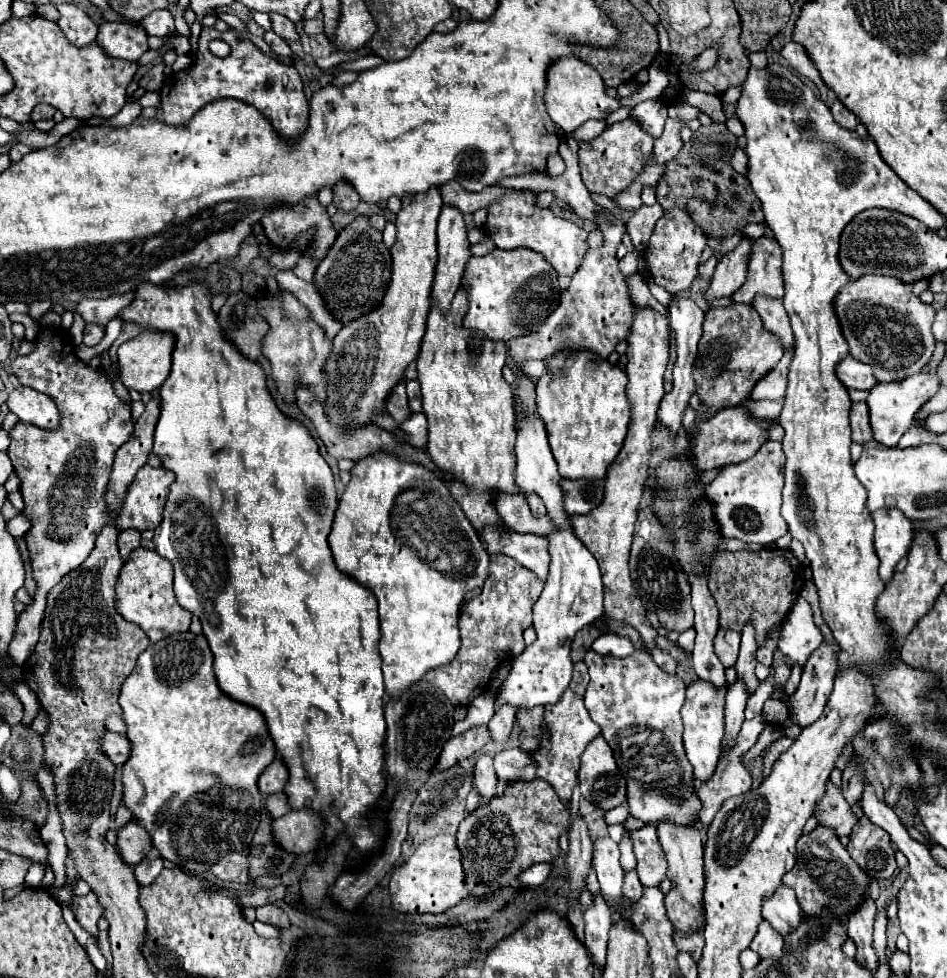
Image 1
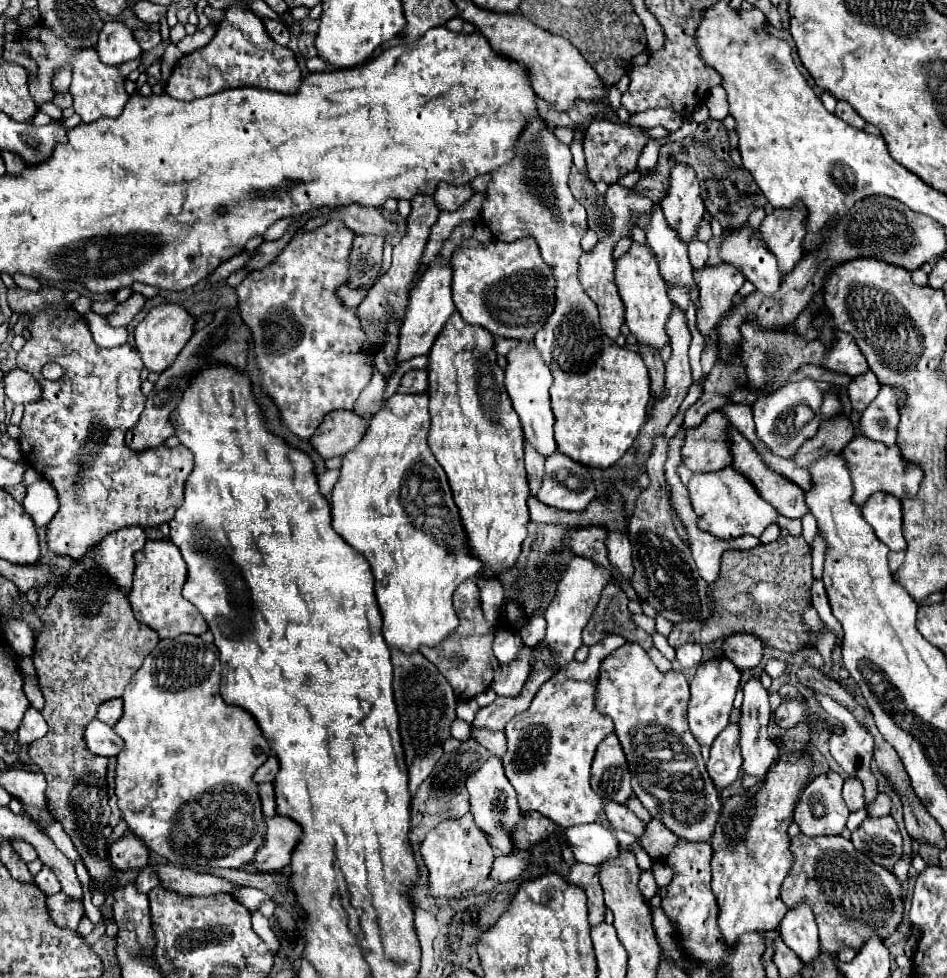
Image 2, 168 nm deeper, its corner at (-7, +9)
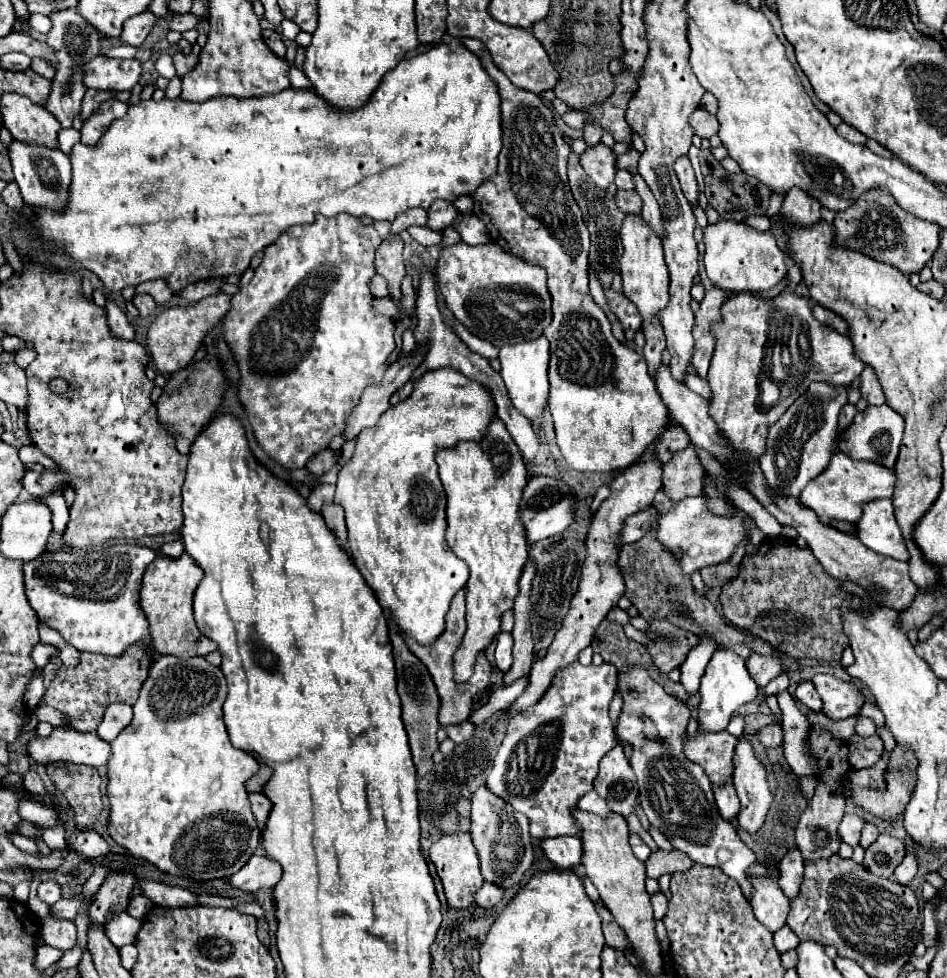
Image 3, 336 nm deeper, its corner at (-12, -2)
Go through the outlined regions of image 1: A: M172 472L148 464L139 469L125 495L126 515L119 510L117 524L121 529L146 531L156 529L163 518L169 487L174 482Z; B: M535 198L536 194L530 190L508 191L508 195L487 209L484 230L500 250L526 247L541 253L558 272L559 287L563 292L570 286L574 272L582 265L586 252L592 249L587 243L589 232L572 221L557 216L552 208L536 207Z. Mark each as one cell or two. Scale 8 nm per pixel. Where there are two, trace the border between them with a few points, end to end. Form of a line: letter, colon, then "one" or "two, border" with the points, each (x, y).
A: one
B: one

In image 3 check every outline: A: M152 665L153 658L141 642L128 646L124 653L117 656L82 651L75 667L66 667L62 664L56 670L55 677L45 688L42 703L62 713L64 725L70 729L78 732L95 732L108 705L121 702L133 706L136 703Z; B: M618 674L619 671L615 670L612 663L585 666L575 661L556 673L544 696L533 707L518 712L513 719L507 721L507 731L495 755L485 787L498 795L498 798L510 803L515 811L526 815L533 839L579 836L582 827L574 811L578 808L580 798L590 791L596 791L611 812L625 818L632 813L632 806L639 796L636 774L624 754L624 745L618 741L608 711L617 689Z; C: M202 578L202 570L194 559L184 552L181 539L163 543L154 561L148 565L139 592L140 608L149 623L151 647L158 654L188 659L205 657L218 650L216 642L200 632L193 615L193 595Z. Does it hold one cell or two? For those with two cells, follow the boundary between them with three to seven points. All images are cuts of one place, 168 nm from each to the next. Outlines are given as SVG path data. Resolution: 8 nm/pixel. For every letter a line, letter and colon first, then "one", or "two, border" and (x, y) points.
A: one
B: two, border (618, 741), (599, 761), (598, 770), (592, 782), (593, 790)
C: two, border (158, 552), (170, 557), (177, 557), (182, 552), (185, 552)

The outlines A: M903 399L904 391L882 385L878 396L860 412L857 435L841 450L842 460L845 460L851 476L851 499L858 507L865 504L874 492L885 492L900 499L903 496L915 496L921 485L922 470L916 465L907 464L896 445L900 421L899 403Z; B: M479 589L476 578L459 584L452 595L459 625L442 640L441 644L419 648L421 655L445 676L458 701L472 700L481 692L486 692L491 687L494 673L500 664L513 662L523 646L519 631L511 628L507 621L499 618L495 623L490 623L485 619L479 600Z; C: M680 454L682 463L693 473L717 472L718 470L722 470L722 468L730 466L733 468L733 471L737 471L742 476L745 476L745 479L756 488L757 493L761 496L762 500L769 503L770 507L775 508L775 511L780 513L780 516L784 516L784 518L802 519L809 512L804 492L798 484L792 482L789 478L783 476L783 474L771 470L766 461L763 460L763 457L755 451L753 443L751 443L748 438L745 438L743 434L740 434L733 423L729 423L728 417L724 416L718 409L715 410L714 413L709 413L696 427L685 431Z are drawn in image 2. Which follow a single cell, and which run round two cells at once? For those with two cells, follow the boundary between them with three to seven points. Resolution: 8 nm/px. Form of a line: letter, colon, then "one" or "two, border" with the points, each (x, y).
A: two, border (857, 434), (859, 433), (865, 438), (880, 441), (887, 445), (895, 445)
B: two, border (508, 626), (500, 627), (494, 633), (494, 638), (491, 642), (493, 655), (500, 663)
C: two, border (728, 422), (725, 425), (725, 440), (728, 444), (730, 465)

